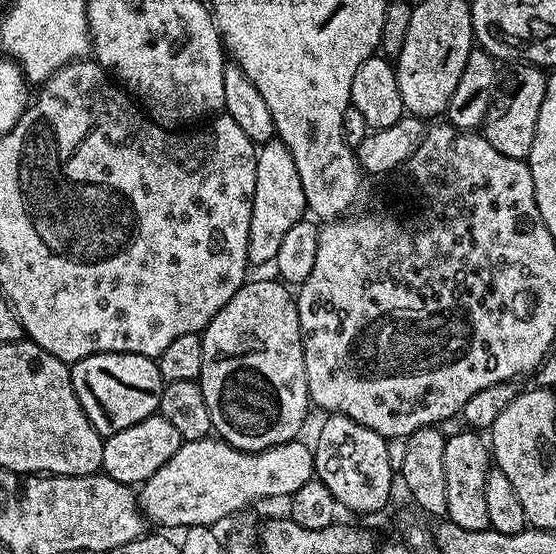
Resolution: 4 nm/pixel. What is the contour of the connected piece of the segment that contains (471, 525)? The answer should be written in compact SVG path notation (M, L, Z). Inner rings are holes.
M458 429L450 434L443 449L443 473L447 477L448 522L468 531L483 531L489 527L487 521L487 473L491 466L491 451L480 434L472 429Z

